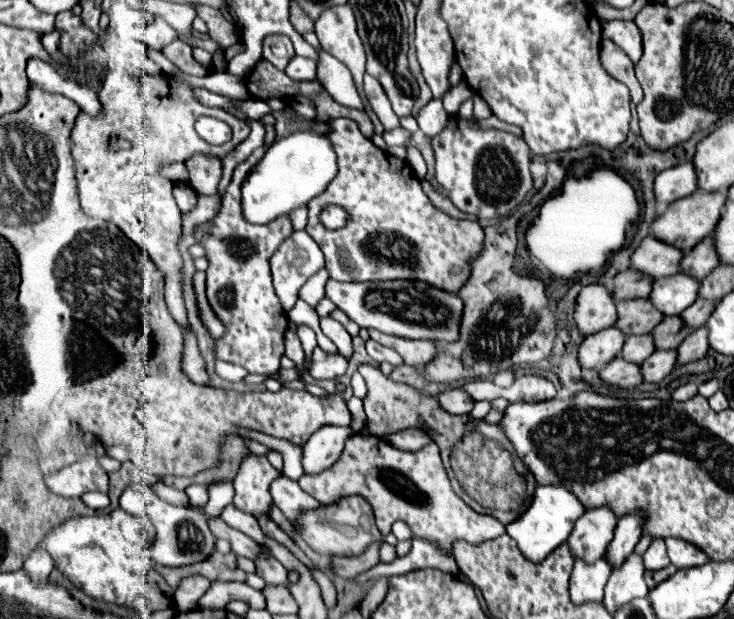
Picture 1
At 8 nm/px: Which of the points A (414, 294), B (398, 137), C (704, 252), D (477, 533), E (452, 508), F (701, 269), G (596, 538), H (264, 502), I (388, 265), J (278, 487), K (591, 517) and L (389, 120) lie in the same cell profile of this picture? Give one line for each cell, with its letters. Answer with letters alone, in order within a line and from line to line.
A
B
C F
D E
G K
H
I
J
L

